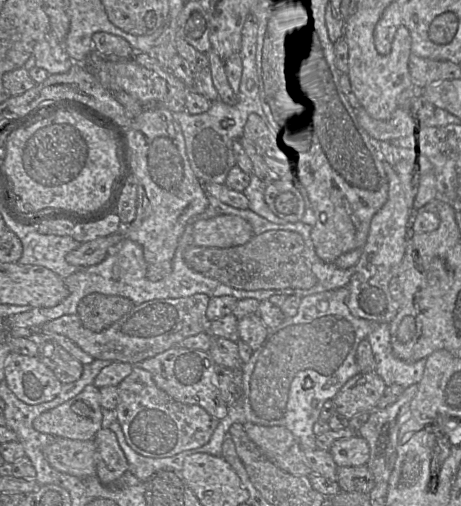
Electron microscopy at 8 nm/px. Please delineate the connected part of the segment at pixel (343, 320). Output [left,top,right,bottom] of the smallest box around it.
[185,286,426,456]

